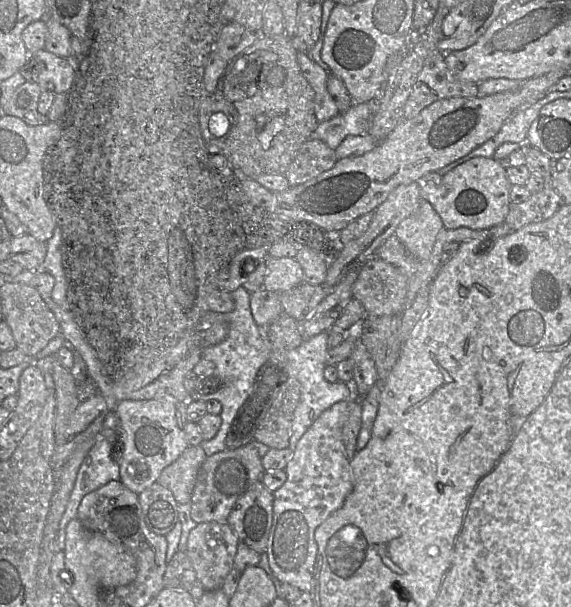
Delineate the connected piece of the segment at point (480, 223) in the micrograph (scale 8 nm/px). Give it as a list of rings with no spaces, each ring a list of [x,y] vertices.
[[[474,157],[448,171],[439,184],[422,180],[420,196],[431,203],[445,228],[468,227],[480,230],[505,221],[511,203],[511,186],[506,168],[493,157]]]

